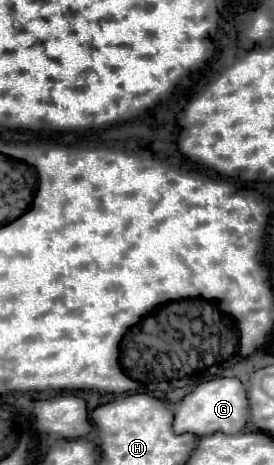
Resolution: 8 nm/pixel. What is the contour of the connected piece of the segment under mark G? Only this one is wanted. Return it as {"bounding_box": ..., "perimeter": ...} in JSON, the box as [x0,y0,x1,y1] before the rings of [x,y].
{"bounding_box":[174,377,248,437],"perimeter":[[[222,377],[200,383],[174,409],[174,431],[194,433],[198,437],[212,433],[240,433],[248,423],[248,395],[246,387],[236,377]]]}

